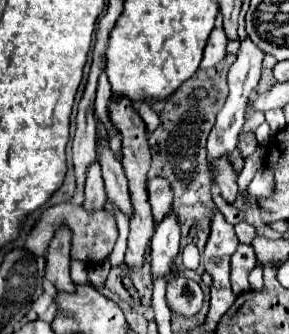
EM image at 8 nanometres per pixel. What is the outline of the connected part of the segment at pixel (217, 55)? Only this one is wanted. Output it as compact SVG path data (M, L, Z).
M213 28L205 46L205 56L201 60L201 68L217 66L227 54L227 34L223 28Z

